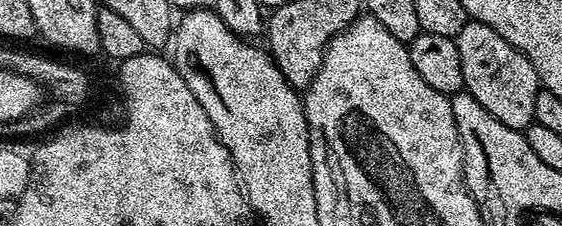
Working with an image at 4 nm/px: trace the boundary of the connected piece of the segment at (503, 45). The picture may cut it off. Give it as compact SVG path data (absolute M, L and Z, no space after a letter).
M466 19L463 30L455 37L459 50L459 62L463 66L464 91L470 92L503 126L524 130L533 123L535 94L539 81L535 66L523 53L515 50L491 26L478 20Z

